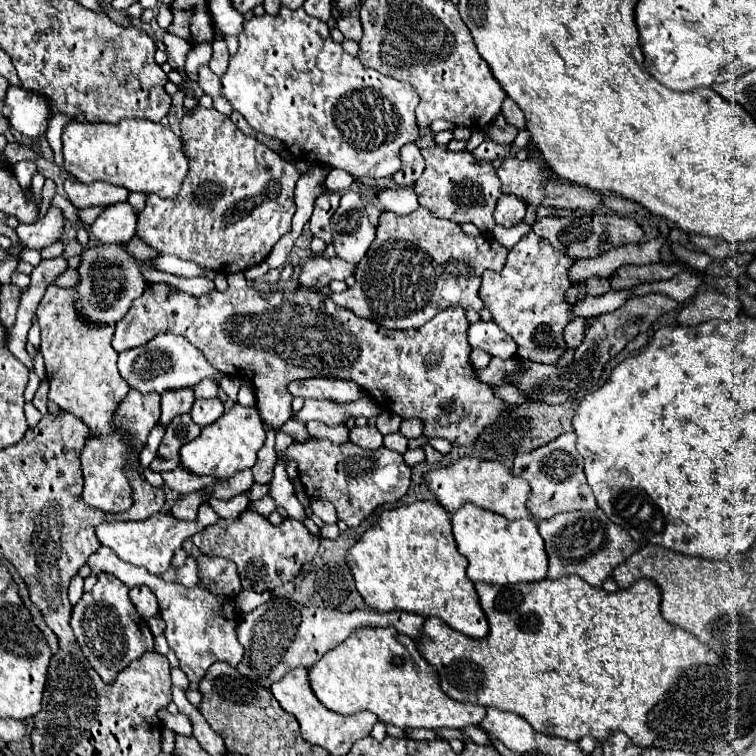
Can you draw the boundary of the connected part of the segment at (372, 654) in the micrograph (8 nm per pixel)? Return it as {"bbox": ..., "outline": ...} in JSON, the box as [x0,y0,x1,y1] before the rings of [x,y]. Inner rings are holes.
{"bbox":[309,626,485,730],"outline":[[[393,626],[385,628],[359,628],[347,640],[337,644],[335,648],[327,650],[321,660],[317,660],[309,668],[309,686],[315,698],[329,710],[337,714],[355,714],[359,710],[373,712],[383,724],[399,726],[401,730],[407,728],[467,728],[477,726],[481,718],[485,718],[485,708],[467,702],[453,702],[441,694],[437,686],[437,674],[433,674],[433,666],[429,666],[417,652],[415,640],[407,638]]]}

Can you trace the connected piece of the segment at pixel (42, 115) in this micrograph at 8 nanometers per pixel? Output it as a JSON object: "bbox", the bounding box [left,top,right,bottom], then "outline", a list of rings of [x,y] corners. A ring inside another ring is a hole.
{"bbox":[2,84,49,140],"outline":[[[9,84],[5,96],[5,108],[2,115],[9,120],[11,128],[19,130],[21,134],[37,140],[47,130],[49,112],[47,102],[41,94],[33,94],[21,86]]]}

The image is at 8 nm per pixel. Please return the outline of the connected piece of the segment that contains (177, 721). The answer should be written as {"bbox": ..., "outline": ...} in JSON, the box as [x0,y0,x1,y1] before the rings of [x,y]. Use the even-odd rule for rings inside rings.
{"bbox":[159,708,193,736],"outline":[[[163,708],[163,710],[159,710],[159,718],[163,720],[165,728],[171,728],[173,732],[177,732],[181,736],[191,736],[193,734],[193,724],[191,724],[189,716],[185,716],[185,714],[175,714],[173,716]]]}

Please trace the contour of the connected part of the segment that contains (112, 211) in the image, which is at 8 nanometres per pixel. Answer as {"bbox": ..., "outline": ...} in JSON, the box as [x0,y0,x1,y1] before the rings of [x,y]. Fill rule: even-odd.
{"bbox":[91,202,137,244],"outline":[[[129,202],[111,204],[91,226],[91,234],[101,244],[127,242],[135,234],[137,216]]]}

